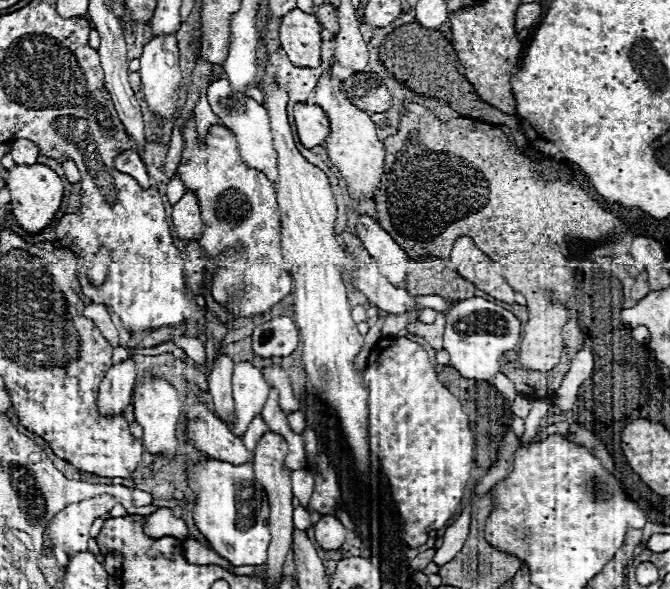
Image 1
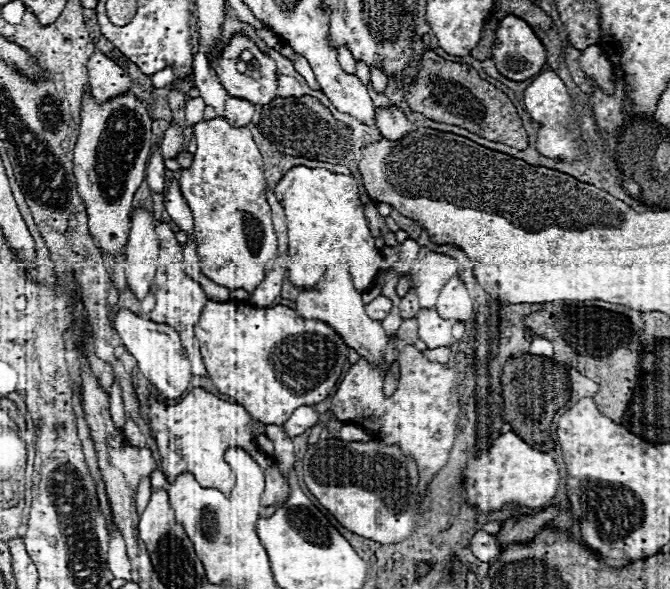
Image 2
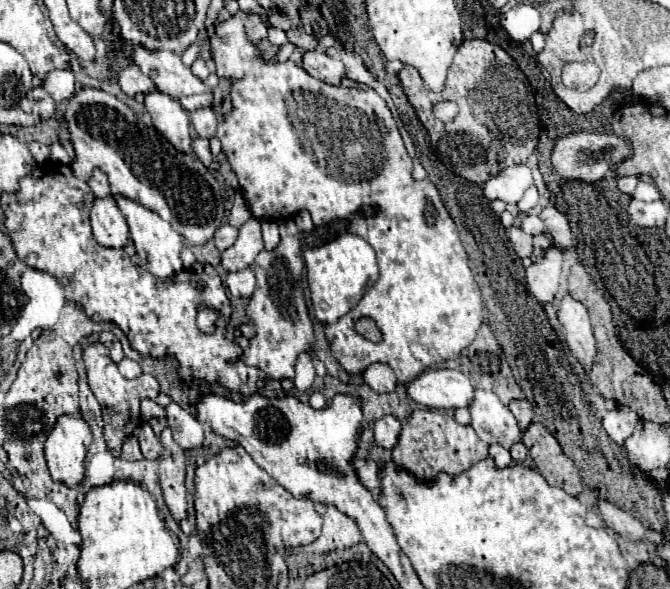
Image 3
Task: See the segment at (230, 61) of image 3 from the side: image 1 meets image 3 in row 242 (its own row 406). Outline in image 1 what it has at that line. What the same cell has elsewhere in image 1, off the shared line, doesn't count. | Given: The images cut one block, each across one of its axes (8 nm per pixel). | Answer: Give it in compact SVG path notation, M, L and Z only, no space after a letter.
M406 336L382 338L368 356L364 382L370 388L370 450L379 459L395 511L402 520L403 540L416 548L426 544L430 530L438 530L458 516L465 490L482 478L487 470L480 468L474 460L474 434L470 430L468 416L462 412L460 402L448 392L448 388L438 382L436 370L418 342L412 342Z

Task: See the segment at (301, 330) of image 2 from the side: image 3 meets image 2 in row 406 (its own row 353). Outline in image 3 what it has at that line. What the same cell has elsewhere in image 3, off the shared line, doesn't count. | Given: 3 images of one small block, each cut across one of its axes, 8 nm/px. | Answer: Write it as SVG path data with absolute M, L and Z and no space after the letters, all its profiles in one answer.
M292 220L280 222L282 240L274 250L264 250L258 254L252 270L256 274L256 290L250 298L250 306L246 310L248 322L254 326L256 336L250 340L248 350L244 350L242 360L248 366L256 366L268 374L268 378L294 378L294 362L296 356L304 350L312 350L314 334L312 322L308 316L304 292L300 288L304 260L298 242L298 230Z

